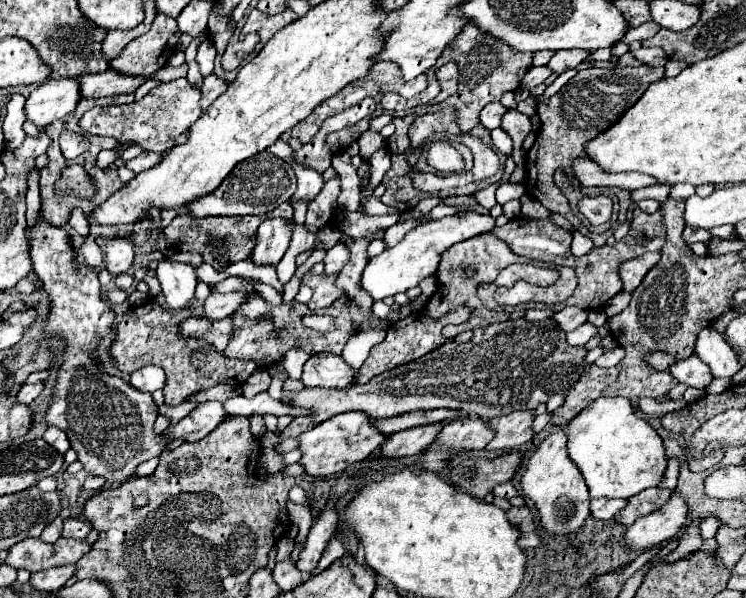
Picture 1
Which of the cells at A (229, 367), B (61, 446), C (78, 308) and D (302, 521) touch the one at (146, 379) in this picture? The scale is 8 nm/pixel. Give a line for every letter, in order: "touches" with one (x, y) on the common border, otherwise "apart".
A: touches (154, 364)
B: apart
C: touches (139, 389)
D: apart

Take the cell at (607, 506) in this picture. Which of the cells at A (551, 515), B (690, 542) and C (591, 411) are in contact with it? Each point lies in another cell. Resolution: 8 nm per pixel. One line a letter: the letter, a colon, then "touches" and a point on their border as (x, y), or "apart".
A: touches (589, 507)
B: apart
C: touches (610, 497)

